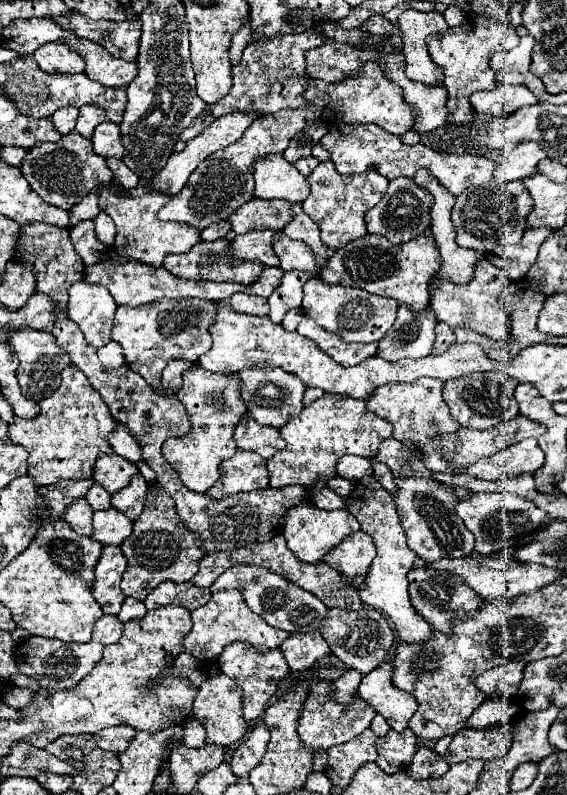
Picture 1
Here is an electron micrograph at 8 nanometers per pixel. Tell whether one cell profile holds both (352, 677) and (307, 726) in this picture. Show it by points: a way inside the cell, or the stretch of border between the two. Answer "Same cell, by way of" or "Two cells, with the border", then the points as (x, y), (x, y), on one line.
Two cells, with the border (330, 682), (331, 696), (333, 696), (334, 701), (337, 701), (341, 704), (351, 704), (351, 702), (355, 700), (355, 696), (357, 696)

